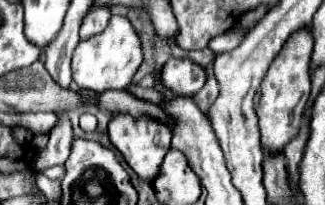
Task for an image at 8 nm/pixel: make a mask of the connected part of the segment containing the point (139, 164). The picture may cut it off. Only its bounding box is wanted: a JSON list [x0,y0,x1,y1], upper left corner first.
[108,113,172,179]

